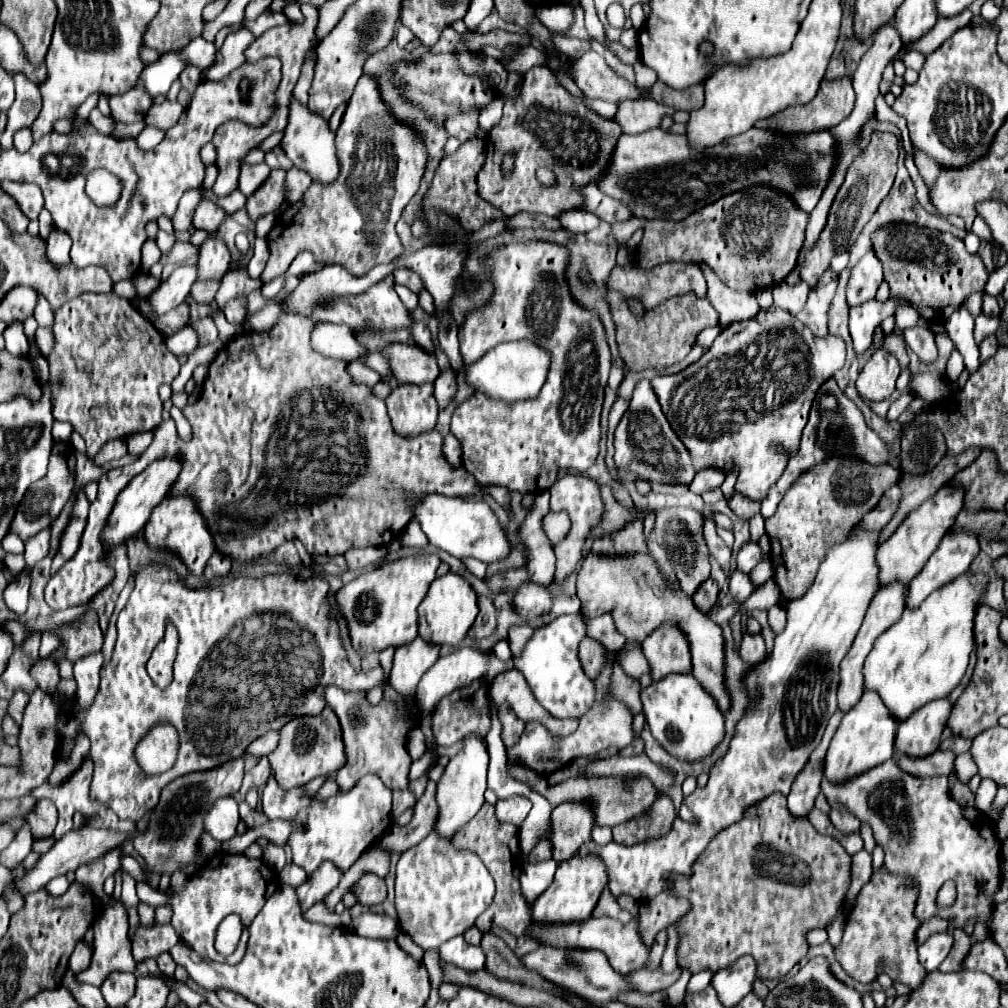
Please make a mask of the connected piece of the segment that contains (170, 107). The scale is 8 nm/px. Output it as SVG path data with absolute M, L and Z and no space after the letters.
M163 100L159 104L153 104L149 114L145 116L145 124L147 126L155 126L159 130L167 130L171 128L173 124L177 124L181 112L185 108L179 104L179 102L169 102L169 100Z

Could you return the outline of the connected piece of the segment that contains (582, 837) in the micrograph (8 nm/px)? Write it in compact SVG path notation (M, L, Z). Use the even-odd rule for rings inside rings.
M563 802L553 810L553 860L563 862L577 854L579 846L591 838L595 826L589 804Z

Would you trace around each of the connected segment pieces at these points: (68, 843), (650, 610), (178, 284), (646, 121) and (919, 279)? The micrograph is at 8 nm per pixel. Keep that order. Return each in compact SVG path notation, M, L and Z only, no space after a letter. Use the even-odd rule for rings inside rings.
M83 824L81 828L73 828L71 832L67 832L61 840L55 842L55 846L41 856L41 860L35 864L33 870L29 870L21 880L15 880L15 886L21 894L29 894L29 892L35 892L39 888L43 888L49 880L53 880L55 876L61 876L61 874L67 874L69 870L77 870L77 866L81 864L87 864L89 860L97 858L97 856L103 856L105 852L117 848L121 842L125 840L125 836L121 834L113 834L109 830L99 830L99 828L93 828L89 824Z
M589 554L577 576L577 594L583 602L581 612L585 616L597 616L597 612L613 612L617 630L631 642L643 642L645 636L665 620L677 620L687 634L693 658L693 676L709 692L721 710L729 708L729 696L723 686L723 636L721 628L703 614L685 592L671 590L657 570L655 560L649 554L643 556L597 556Z
M183 266L183 268L177 268L167 280L163 280L149 296L147 296L147 302L149 306L157 312L157 314L167 314L169 310L173 310L175 306L179 306L193 282L197 280L197 272L195 272L195 266Z
M637 98L637 100L619 100L617 102L617 114L615 120L621 124L621 130L627 134L641 134L645 130L657 128L661 124L661 118L665 114L673 116L673 108L659 104L649 98Z
M891 224L873 234L873 250L883 262L885 280L891 286L891 296L905 298L921 312L921 316L937 324L943 324L969 294L983 292L989 278L983 260L977 254L969 254L963 240L953 238L953 242L943 246L941 238L943 236L939 232L911 224Z

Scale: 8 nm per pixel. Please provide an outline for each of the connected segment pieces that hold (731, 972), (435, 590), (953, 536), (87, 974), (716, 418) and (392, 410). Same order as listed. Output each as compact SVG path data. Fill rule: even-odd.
M741 956L731 966L721 968L721 972L713 974L711 986L717 990L721 1004L733 1006L745 994L751 992L755 980L755 960L751 956Z
M445 574L443 578L435 578L425 600L419 604L419 636L431 644L447 644L459 646L465 638L469 628L473 626L477 616L477 596L469 582L459 574Z
M953 530L949 534L943 536L939 548L931 554L931 558L927 560L925 568L911 580L911 586L905 594L905 608L913 610L913 608L919 608L921 602L935 590L939 590L941 586L949 584L951 580L955 580L957 576L965 574L971 560L977 556L979 552L979 540L977 540L977 534L975 532L967 532L967 530Z
M115 900L113 906L103 908L94 922L93 946L95 948L95 954L93 954L93 960L91 960L91 968L85 970L85 972L81 972L81 974L77 974L77 976L75 976L75 982L77 982L77 984L99 986L99 984L107 978L107 974L113 972L113 970L135 972L137 964L135 964L135 960L133 960L133 954L131 954L128 931L129 918L127 918L127 910L125 910L125 906L123 906L121 900Z
M771 308L761 310L759 316L751 320L731 324L695 364L671 376L655 376L651 384L665 418L691 452L693 466L697 470L739 470L735 490L751 500L763 500L769 488L783 476L797 444L801 444L801 432L807 424L809 408L819 386L841 370L843 364L845 342L841 338L831 334L825 338L813 336L811 330L789 312Z
M399 384L385 402L393 430L399 436L419 436L431 432L437 424L433 384Z

